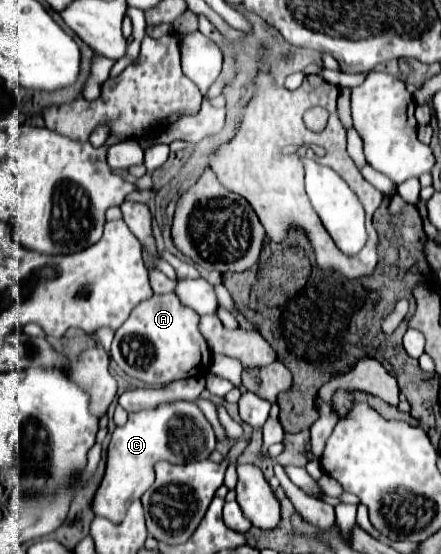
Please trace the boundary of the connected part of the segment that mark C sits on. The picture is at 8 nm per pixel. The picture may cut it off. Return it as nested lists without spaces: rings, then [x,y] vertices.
[[[191,401],[161,403],[159,407],[153,409],[129,413],[127,423],[113,431],[107,447],[105,475],[91,503],[95,517],[105,517],[113,523],[121,523],[129,503],[141,499],[143,493],[151,487],[153,465],[157,461],[185,465],[189,461],[209,459],[213,449],[215,449],[213,427],[205,419],[201,409]]]

